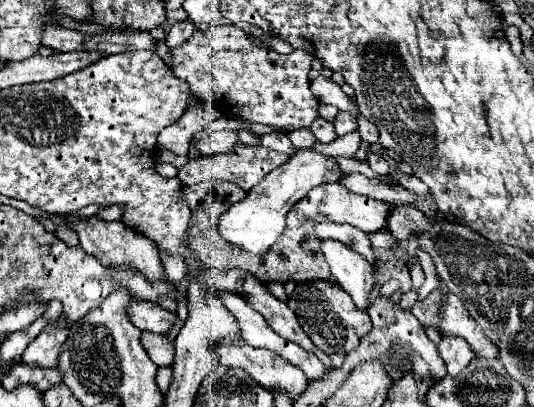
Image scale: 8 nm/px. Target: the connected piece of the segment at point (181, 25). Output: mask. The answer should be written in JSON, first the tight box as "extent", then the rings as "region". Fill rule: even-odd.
{"extent":[166,20,196,48],"region":[[[190,20],[176,22],[176,24],[172,26],[172,30],[168,32],[168,36],[166,36],[166,46],[168,46],[168,48],[180,46],[184,40],[188,40],[188,38],[194,34],[194,30],[196,30],[196,24],[190,22]]]}

